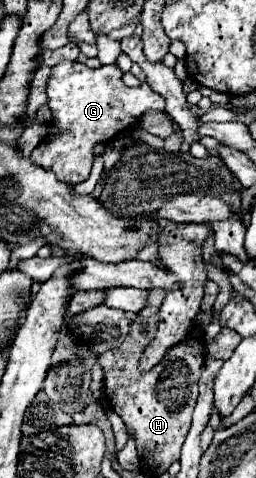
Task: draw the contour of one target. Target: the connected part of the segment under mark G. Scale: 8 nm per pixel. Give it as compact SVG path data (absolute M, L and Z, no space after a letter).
M64 61L52 67L48 79L48 107L54 113L44 141L32 151L34 163L56 173L64 183L76 185L88 179L92 169L92 147L96 143L110 141L116 133L128 131L140 121L144 111L164 111L162 97L150 89L148 83L138 87L126 87L122 83L123 72L116 64L90 69L78 61Z

